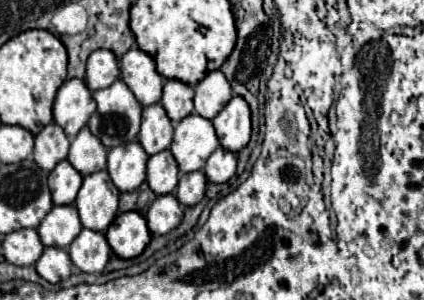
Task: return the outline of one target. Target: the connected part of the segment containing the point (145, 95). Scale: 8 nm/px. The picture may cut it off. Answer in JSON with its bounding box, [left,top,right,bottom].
[121,48,165,106]

